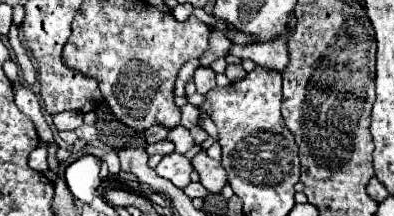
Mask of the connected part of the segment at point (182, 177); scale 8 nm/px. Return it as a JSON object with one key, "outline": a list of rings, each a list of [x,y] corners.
{"outline":[[[167,154],[163,156],[163,160],[159,162],[159,166],[155,168],[155,172],[165,178],[165,180],[171,180],[177,188],[185,188],[191,180],[189,180],[189,174],[193,172],[193,166],[191,162],[183,156],[183,154]]]}

